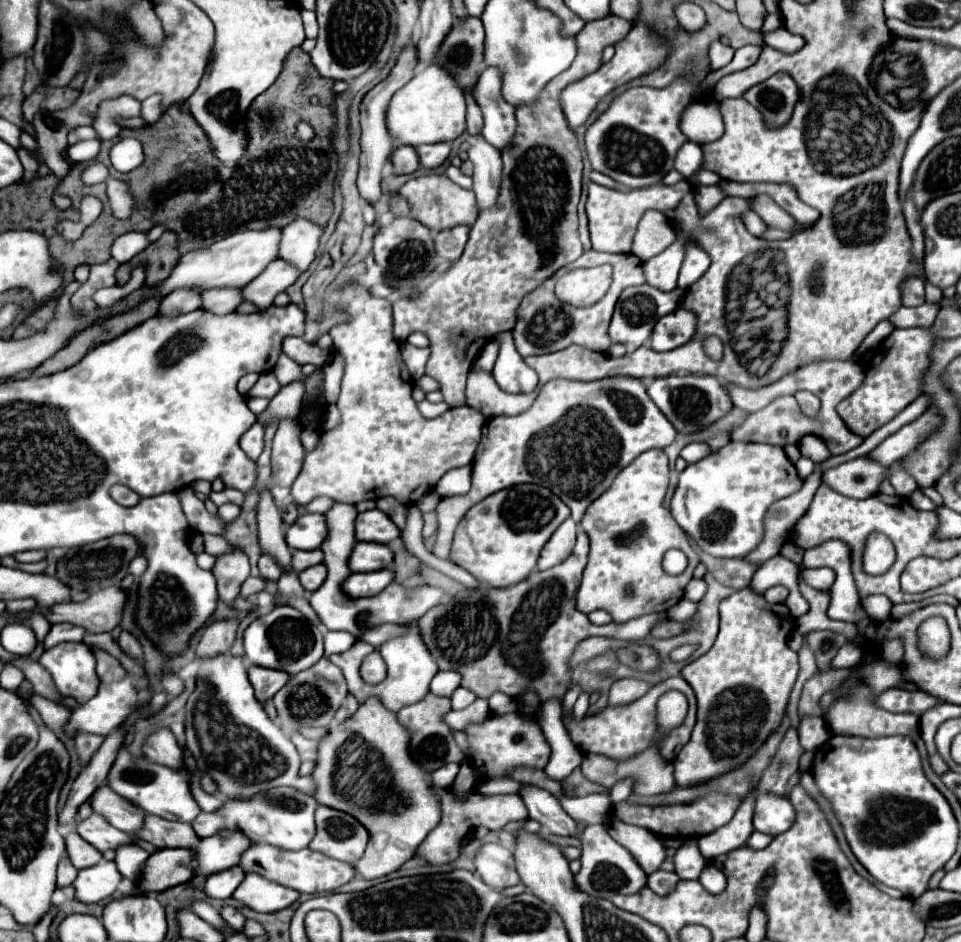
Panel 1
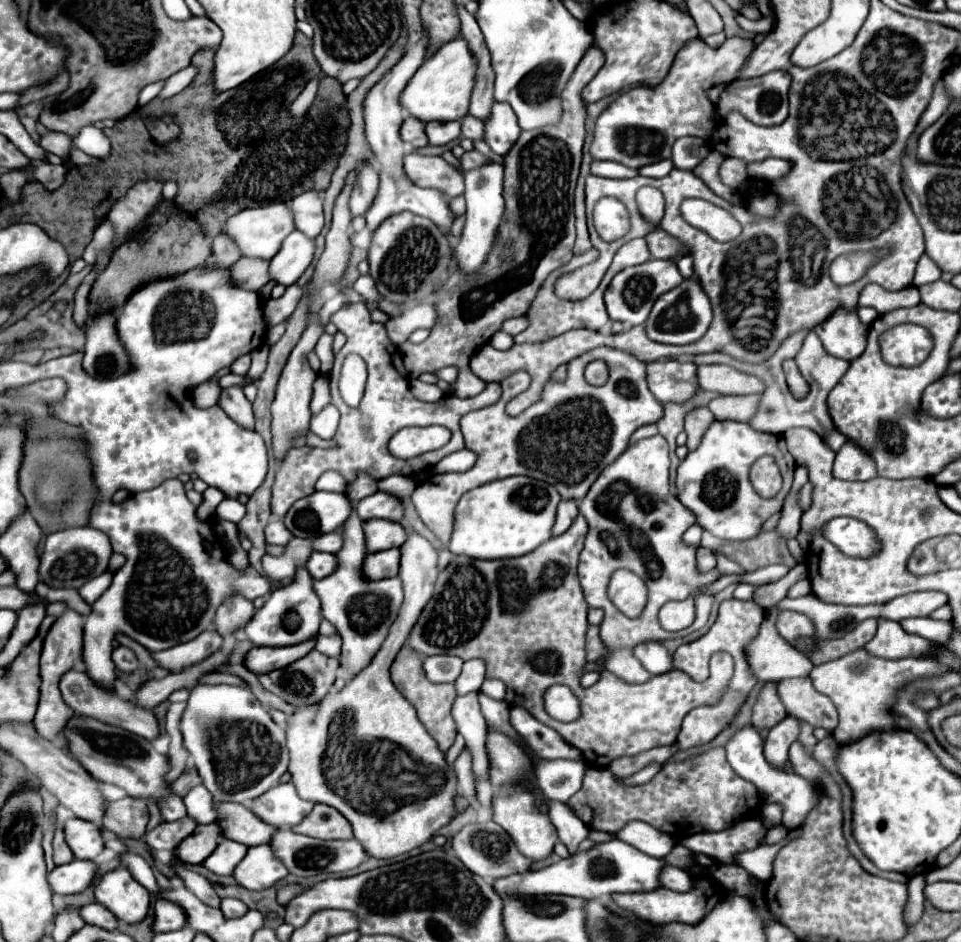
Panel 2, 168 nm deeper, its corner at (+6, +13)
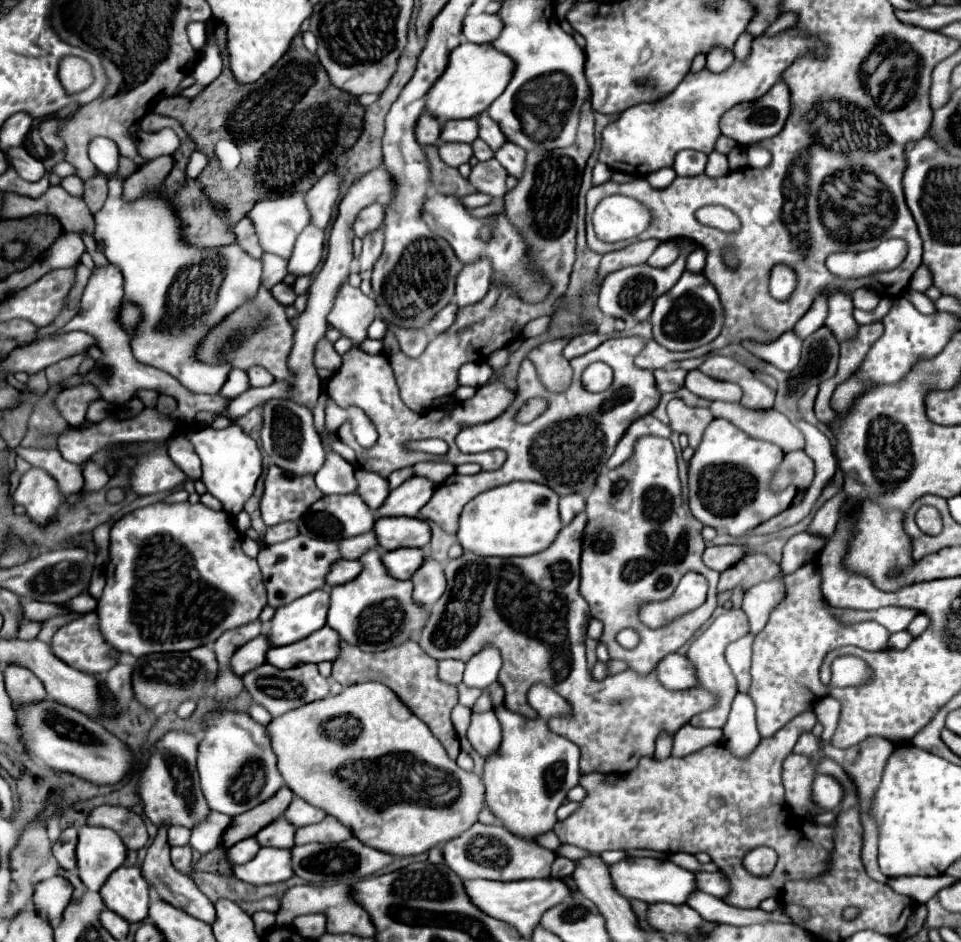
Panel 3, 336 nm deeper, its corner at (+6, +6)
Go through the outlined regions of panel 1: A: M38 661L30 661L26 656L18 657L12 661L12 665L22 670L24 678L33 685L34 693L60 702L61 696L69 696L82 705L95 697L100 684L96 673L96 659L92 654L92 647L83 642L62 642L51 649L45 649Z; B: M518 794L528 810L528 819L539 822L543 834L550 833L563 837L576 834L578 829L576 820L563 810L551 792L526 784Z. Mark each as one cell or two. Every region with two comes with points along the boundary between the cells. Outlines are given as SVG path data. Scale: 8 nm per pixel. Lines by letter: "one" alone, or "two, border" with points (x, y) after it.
A: two, border (38, 661), (51, 676), (55, 689), (60, 696)
B: one

